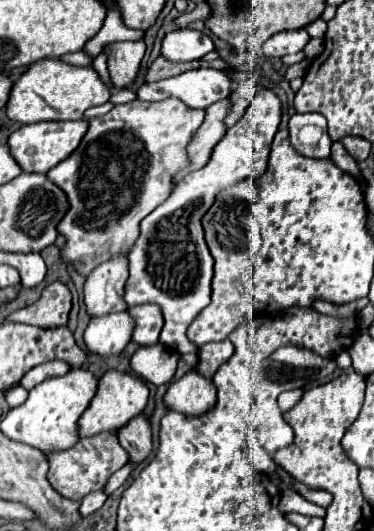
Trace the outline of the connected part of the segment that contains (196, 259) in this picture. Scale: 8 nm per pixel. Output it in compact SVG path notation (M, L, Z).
M260 89L244 117L232 125L222 141L214 147L210 161L202 169L184 175L174 185L170 197L140 223L140 237L128 257L132 269L126 281L124 299L128 307L144 303L158 305L164 317L160 343L178 353L198 351L198 347L186 339L186 329L194 317L210 303L214 259L204 241L200 219L212 207L216 195L222 189L232 187L248 177L258 179L266 171L270 143L278 125L280 101L270 89Z

